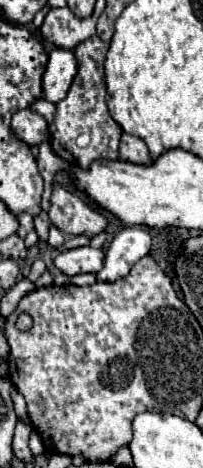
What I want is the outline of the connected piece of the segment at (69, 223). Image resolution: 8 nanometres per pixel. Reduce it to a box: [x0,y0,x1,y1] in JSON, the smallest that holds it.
[49,186,107,238]

